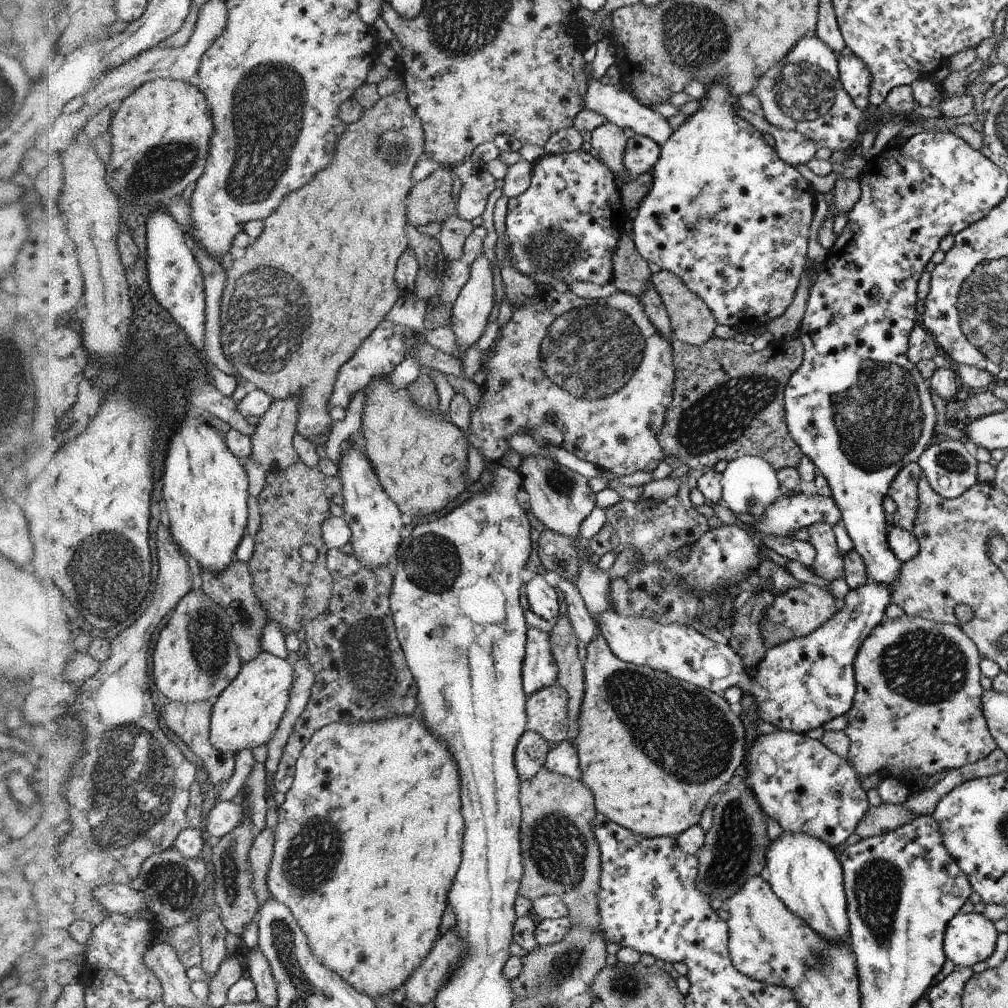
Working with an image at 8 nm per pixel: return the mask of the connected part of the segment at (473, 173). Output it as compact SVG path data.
M470 159L452 171L462 182L456 214L471 222L484 212L488 196L496 188L495 179L484 163Z

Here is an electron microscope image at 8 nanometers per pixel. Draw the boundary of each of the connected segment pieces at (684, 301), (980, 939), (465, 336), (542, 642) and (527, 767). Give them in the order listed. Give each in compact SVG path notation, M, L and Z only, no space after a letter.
M660 271L651 275L650 282L659 292L660 298L666 307L673 338L689 345L701 345L714 337L714 328L718 321L711 308L708 308L707 301L702 300L695 292L692 292L679 276L668 271Z
M982 913L959 914L947 928L947 957L961 967L981 968L996 948L998 932Z
M483 250L478 255L478 258L474 259L474 262L469 266L468 271L469 279L462 287L462 290L460 290L458 298L453 304L449 322L457 340L456 358L460 359L461 354L464 353L469 346L472 346L474 342L478 341L482 334L484 334L486 324L488 324L488 316L490 316L490 312L492 312L492 307L494 306L492 266Z
M530 628L527 658L523 662L523 689L525 693L534 695L557 682L559 667L551 646L550 632Z
M525 732L515 750L515 765L523 780L530 780L544 766L547 757L547 740L537 732Z

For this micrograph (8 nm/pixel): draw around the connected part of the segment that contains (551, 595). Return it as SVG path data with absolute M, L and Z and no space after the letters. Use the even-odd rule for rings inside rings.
M536 575L526 587L529 610L553 623L558 618L558 596L556 590L546 583L542 575Z

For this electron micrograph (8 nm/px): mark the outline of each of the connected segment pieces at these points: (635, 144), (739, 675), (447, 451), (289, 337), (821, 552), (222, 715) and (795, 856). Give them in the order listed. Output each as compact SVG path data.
M635 135L629 138L623 163L628 169L630 178L651 172L659 162L660 154L662 154L662 146L656 144L656 141L650 137Z
M874 581L850 589L843 610L808 636L768 647L765 657L751 672L730 645L712 641L690 625L661 625L652 617L625 617L613 609L600 613L595 622L620 660L649 666L719 695L730 687L740 687L753 696L760 720L770 722L776 729L807 734L854 706L858 690L855 656L863 640L882 622L890 602L891 590Z
M389 376L373 380L365 388L367 402L361 417L361 430L366 440L366 458L379 477L379 483L387 491L387 495L398 505L400 512L410 514L412 518L420 518L440 512L452 500L466 490L466 446L465 434L449 418L444 423L444 417L438 412L432 416L430 412L421 412L410 399L407 388L396 392L389 384Z
M402 89L381 97L372 108L364 110L364 114L358 122L347 126L347 131L339 138L339 146L336 147L332 164L324 172L320 172L320 176L316 176L308 186L292 191L292 196L288 195L287 199L284 199L280 208L265 220L265 231L262 236L255 243L249 245L246 256L235 261L232 270L228 272L230 282L222 303L221 340L224 354L232 362L232 365L236 366L237 371L248 380L249 387L262 389L273 396L276 401L290 397L300 398L296 432L307 439L322 437L330 433L330 424L333 424L333 420L330 420L330 416L328 416L328 403L331 399L330 394L333 393L332 386L334 386L334 382L338 382L340 367L355 355L359 346L385 319L384 316L392 310L400 298L399 286L394 280L394 270L396 270L398 258L408 247L406 200L411 188L416 183L412 176L414 165L425 153L425 130L418 113L411 107L407 91Z
M827 521L811 524L808 527L809 541L814 545L816 558L812 566L813 572L824 580L832 581L841 576L843 578L844 561L839 553L838 541L835 539L835 531Z
M268 651L244 662L240 676L215 700L211 720L214 746L221 751L238 754L252 748L257 752L262 744L269 744L291 706L294 676L293 664L288 659Z
M782 833L767 850L766 879L771 883L776 896L796 916L805 920L821 937L832 943L850 943L851 923L847 915L847 895L843 885L843 868L840 868L840 860L836 854L828 848L826 842L808 833Z

